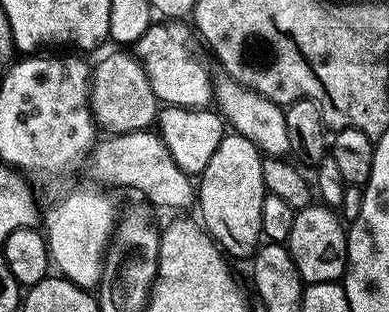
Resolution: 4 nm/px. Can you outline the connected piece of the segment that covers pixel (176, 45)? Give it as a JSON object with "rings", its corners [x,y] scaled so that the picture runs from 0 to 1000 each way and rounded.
{"rings":[[[463,58],[404,61],[375,96],[375,109],[355,122],[344,173],[378,224],[391,285],[401,292],[401,314],[414,337],[447,346],[535,346],[548,330],[550,253],[535,234],[517,131],[491,74]]]}

